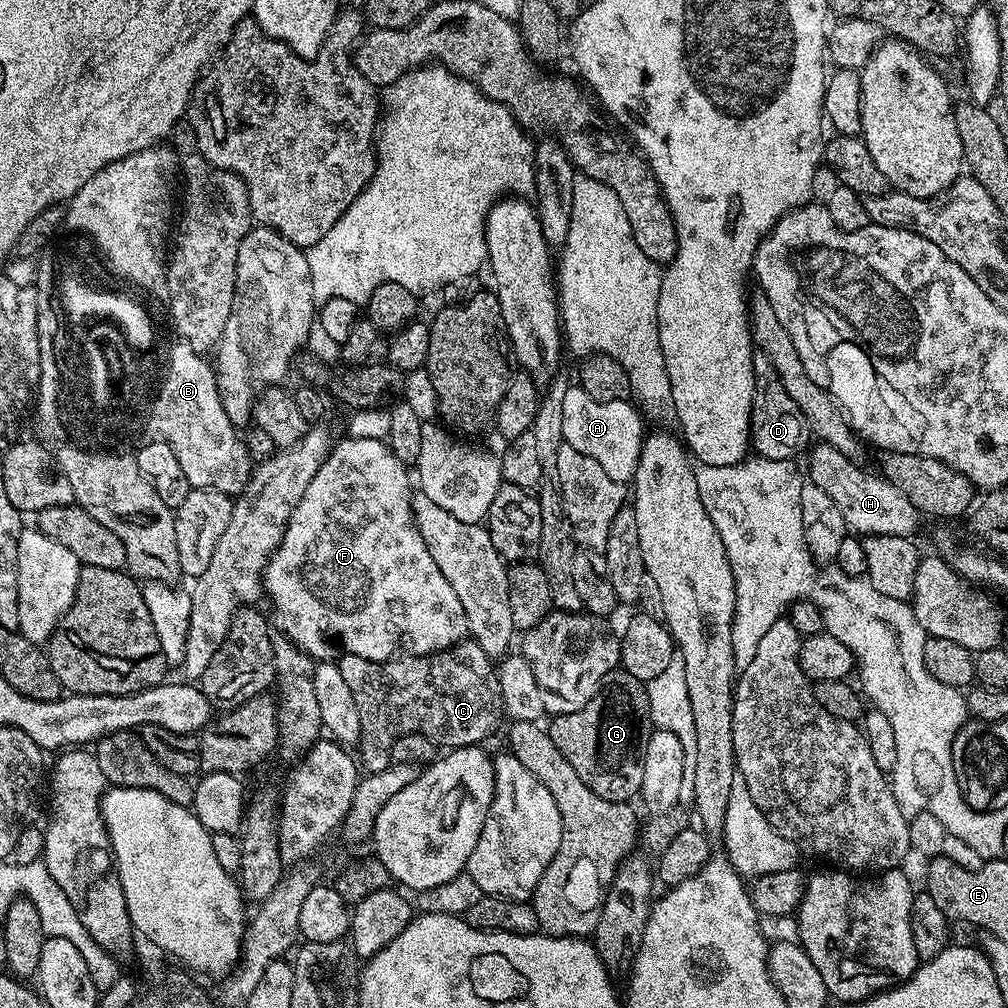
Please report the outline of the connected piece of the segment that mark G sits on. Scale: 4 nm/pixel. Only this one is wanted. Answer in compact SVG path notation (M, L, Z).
M617 670L609 674L582 710L552 716L546 730L554 746L562 750L562 758L574 766L574 774L578 774L594 794L607 800L628 802L640 795L646 743L644 724L647 720L648 690L645 681Z

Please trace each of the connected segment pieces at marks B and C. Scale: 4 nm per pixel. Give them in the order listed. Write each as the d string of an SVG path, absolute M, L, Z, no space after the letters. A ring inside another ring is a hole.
M176 342L172 353L168 356L168 373L164 376L164 385L160 388L160 397L156 405L150 408L150 428L157 432L159 439L174 450L174 458L182 466L182 474L186 474L189 485L212 488L216 492L240 494L245 491L244 483L252 472L254 461L248 451L247 443L239 436L237 425L230 422L226 410L222 406L220 387L216 384L216 374L211 363L208 364L203 355L195 352L190 345Z
M471 638L461 640L453 648L447 648L441 652L431 652L429 656L409 656L404 654L399 658L393 658L383 662L379 660L367 660L366 658L358 658L357 656L349 656L347 654L341 655L341 657L339 657L338 663L342 670L342 678L345 680L346 686L350 686L350 694L354 698L354 706L358 706L358 722L360 723L360 743L358 745L360 756L358 755L358 760L365 773L377 772L378 770L386 770L388 768L392 758L392 747L394 746L394 742L398 742L400 736L417 732L426 738L430 738L444 750L470 748L483 745L485 743L483 740L499 726L500 720L503 721L505 719L500 678L497 669L494 667L493 657L487 656L482 650L482 646L478 646L476 641Z

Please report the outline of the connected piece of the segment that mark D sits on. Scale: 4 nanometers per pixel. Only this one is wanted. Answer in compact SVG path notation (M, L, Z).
M753 351L752 369L758 389L752 400L751 451L762 460L792 460L795 452L810 440L806 418L802 418L802 410L798 410L794 398L786 394L774 366L770 366L770 358L766 358L764 352Z

